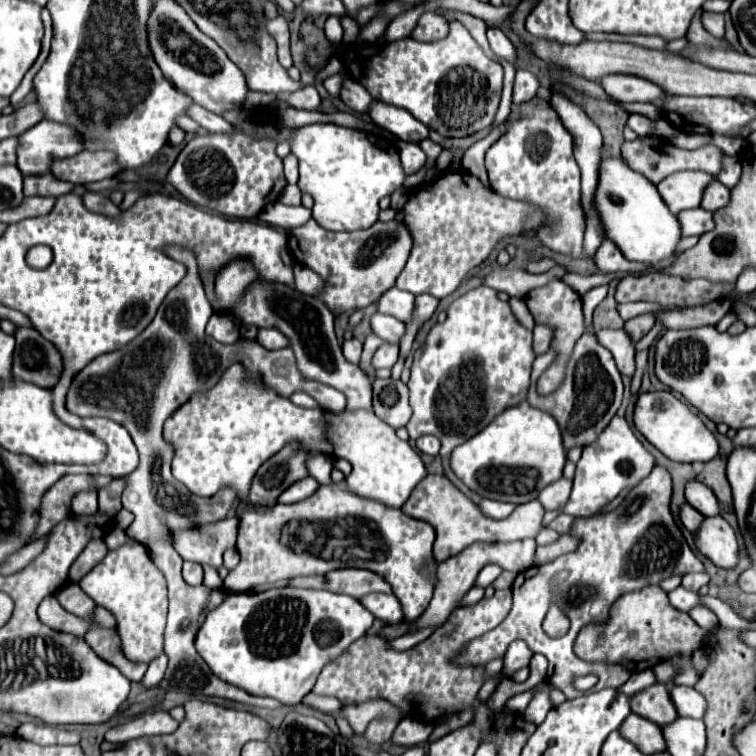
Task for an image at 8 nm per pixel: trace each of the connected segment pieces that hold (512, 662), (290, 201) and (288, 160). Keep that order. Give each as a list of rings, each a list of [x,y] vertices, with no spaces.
[[[515,640],[507,654],[505,654],[505,664],[503,664],[503,676],[513,676],[519,668],[523,666],[529,666],[529,660],[531,660],[531,650],[527,648],[527,644],[523,640]]]
[[[287,186],[279,200],[287,206],[301,206],[301,190],[297,186]]]
[[[289,154],[283,158],[283,164],[285,164],[285,178],[288,184],[297,184],[299,178],[298,159],[293,154]]]

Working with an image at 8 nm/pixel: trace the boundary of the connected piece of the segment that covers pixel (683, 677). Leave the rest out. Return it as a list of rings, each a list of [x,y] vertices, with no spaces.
[[[675,656],[675,658],[669,658],[673,664],[679,664],[683,666],[681,674],[673,680],[673,684],[683,684],[683,686],[695,686],[699,676],[695,672],[695,668],[691,666],[691,658],[683,658],[683,656]]]

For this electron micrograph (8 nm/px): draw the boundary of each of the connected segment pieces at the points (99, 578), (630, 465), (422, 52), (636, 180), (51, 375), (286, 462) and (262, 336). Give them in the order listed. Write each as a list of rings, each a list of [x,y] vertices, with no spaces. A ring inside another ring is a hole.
[[[133,542],[111,550],[81,582],[81,590],[95,600],[97,606],[107,608],[119,628],[119,638],[125,656],[131,662],[151,662],[163,652],[163,630],[167,616],[167,584],[161,570],[149,558],[143,544]]]
[[[615,416],[611,424],[601,432],[601,436],[589,444],[589,448],[583,448],[583,456],[577,462],[573,490],[569,496],[569,502],[561,512],[569,516],[593,516],[601,508],[605,508],[623,488],[639,484],[649,472],[653,470],[655,460],[653,456],[643,448],[643,444],[635,438],[633,430],[625,422],[625,418]]]
[[[459,20],[451,22],[449,36],[443,40],[417,42],[413,38],[401,38],[387,44],[359,42],[343,52],[341,62],[347,74],[359,80],[375,100],[405,108],[421,124],[445,138],[463,138],[489,128],[501,100],[501,64],[483,54]]]
[[[611,156],[601,160],[597,182],[597,216],[605,228],[605,238],[617,242],[621,254],[635,262],[659,262],[675,254],[681,238],[677,216],[669,212],[657,188],[639,172],[633,172],[621,158]]]
[[[17,328],[15,340],[17,348],[13,354],[13,376],[47,390],[53,388],[63,370],[59,350],[35,328]]]
[[[297,444],[285,446],[281,452],[271,456],[255,474],[249,490],[249,502],[259,506],[273,506],[281,492],[293,482],[309,476],[305,460],[311,454],[301,450]]]
[[[259,330],[257,342],[261,346],[265,346],[267,350],[277,350],[277,348],[285,348],[287,346],[287,338],[279,330]]]

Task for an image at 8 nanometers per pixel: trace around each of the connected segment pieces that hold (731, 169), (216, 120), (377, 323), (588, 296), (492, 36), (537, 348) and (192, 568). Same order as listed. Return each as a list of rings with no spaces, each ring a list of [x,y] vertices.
[[[725,156],[725,160],[721,162],[721,172],[715,176],[721,184],[725,184],[727,188],[733,188],[739,178],[741,178],[741,164],[735,156]]]
[[[191,104],[187,116],[193,118],[207,132],[231,132],[233,130],[233,126],[229,122],[225,122],[221,116],[213,114],[213,112],[205,110],[205,108],[201,108],[199,104]]]
[[[379,312],[371,318],[371,328],[377,336],[381,336],[385,342],[391,342],[391,344],[399,344],[399,340],[405,334],[405,324],[401,320]]]
[[[608,285],[598,286],[589,290],[581,297],[586,328],[591,327],[593,312],[599,303],[601,303],[601,301],[605,298],[605,296],[607,296],[608,288]]]
[[[489,28],[487,30],[487,38],[489,38],[489,44],[491,44],[493,52],[499,58],[505,58],[511,64],[515,64],[515,48],[513,48],[513,44],[509,42],[509,38],[499,28]]]
[[[535,326],[535,330],[533,330],[533,352],[537,356],[545,354],[549,350],[551,338],[553,338],[553,332],[547,326]]]
[[[183,562],[183,580],[191,586],[197,586],[203,582],[203,570],[199,564],[193,562]]]

